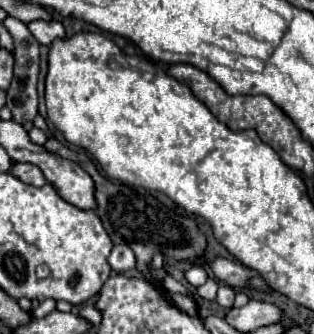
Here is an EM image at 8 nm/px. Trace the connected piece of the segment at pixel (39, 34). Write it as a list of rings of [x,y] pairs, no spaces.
[[[32,21],[28,23],[32,35],[38,39],[42,45],[52,45],[56,39],[64,39],[66,31],[60,21]]]

